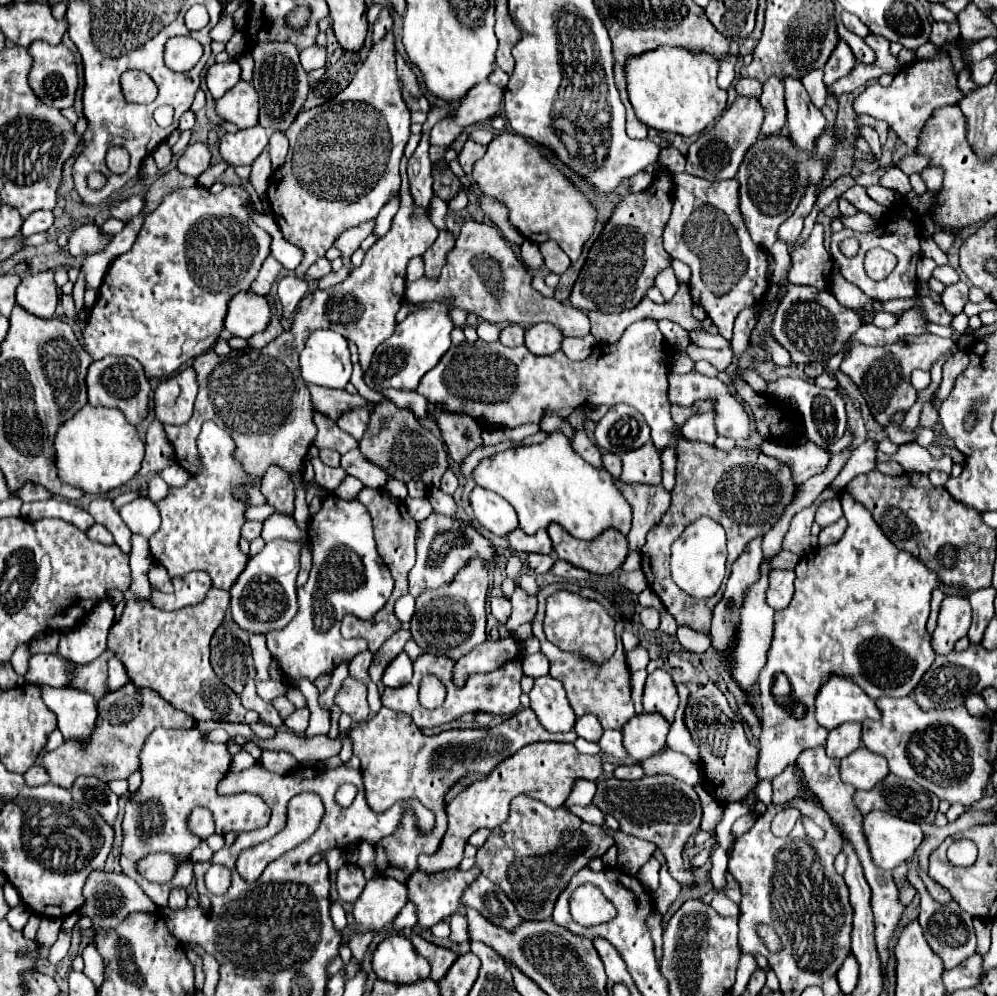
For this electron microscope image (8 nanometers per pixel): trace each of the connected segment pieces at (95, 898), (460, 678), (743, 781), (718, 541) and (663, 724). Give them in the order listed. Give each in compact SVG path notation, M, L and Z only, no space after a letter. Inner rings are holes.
M92 872L84 886L84 896L86 904L80 908L80 914L92 920L122 920L130 912L156 910L142 888L124 874Z
M506 636L498 642L486 640L484 644L476 646L468 656L460 658L454 668L454 684L462 686L468 674L474 672L492 672L500 668L504 662L514 660L520 654L520 646L514 638Z
M718 686L702 688L704 696L690 696L686 706L686 728L692 734L694 742L700 746L700 766L702 766L702 782L708 792L720 802L736 802L744 798L756 786L756 760L758 746L750 744L744 732L744 724L732 712L726 696Z
M698 518L671 546L670 571L676 586L692 598L710 598L718 592L726 566L726 536L724 528L710 518Z
M642 712L624 724L622 746L630 758L644 762L666 746L668 730L670 724L664 720L664 716L660 716L660 712Z

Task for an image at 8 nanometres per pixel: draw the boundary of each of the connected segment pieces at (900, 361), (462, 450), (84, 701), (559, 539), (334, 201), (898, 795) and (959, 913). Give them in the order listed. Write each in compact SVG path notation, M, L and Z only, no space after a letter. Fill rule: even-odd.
M922 334L922 336L904 336L902 340L888 344L888 346L864 346L858 340L848 340L844 346L848 348L848 354L846 354L844 362L840 364L840 370L846 376L850 376L854 380L854 384L860 388L876 422L884 428L884 432L896 446L916 442L914 432L906 432L906 430L902 430L902 426L892 424L892 418L898 412L906 414L918 400L918 392L914 390L914 386L910 382L910 374L912 374L912 370L930 370L930 366L944 354L956 354L959 350L958 344L950 338Z
M438 410L436 422L442 432L448 454L456 464L462 464L462 460L474 448L482 446L482 436L480 436L482 428L476 424L476 420L462 414L450 414L450 412Z
M36 684L40 688L44 704L58 716L58 728L64 738L76 738L86 742L90 732L94 730L98 708L94 698L72 686L52 688L48 684Z
M556 524L548 526L548 534L552 538L554 552L560 560L566 560L572 566L582 568L590 574L608 576L618 572L630 552L628 540L616 530L606 530L590 542L576 540L572 534L568 534Z
M388 32L372 46L366 62L340 94L322 106L300 112L290 124L286 136L290 140L288 160L278 168L280 180L276 190L270 194L270 202L284 238L304 250L304 260L294 270L298 278L304 278L310 264L326 254L340 232L376 218L380 208L400 188L398 164L410 136L410 108L404 104L396 74L394 34Z
M888 774L868 792L856 792L854 804L862 814L882 810L892 812L904 820L924 820L928 824L934 822L938 812L938 798L932 792L920 788L912 780L904 780L894 774Z
M926 892L926 896L920 894L920 898L922 898L922 904L920 904L918 922L920 922L922 930L924 930L926 942L942 958L946 970L960 966L976 950L976 934L974 934L974 926L972 926L972 916L968 916L968 912L958 908L958 904L954 900L950 904L936 904L928 896L928 892Z

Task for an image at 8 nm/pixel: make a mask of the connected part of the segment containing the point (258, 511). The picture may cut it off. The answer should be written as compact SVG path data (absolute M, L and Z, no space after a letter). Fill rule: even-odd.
M264 504L264 506L256 506L256 508L248 508L246 512L248 512L248 516L246 516L248 520L264 522L268 516L274 514L274 508L270 508L270 504Z

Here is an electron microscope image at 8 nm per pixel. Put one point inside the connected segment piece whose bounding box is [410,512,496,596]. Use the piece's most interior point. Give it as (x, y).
(444, 544)

